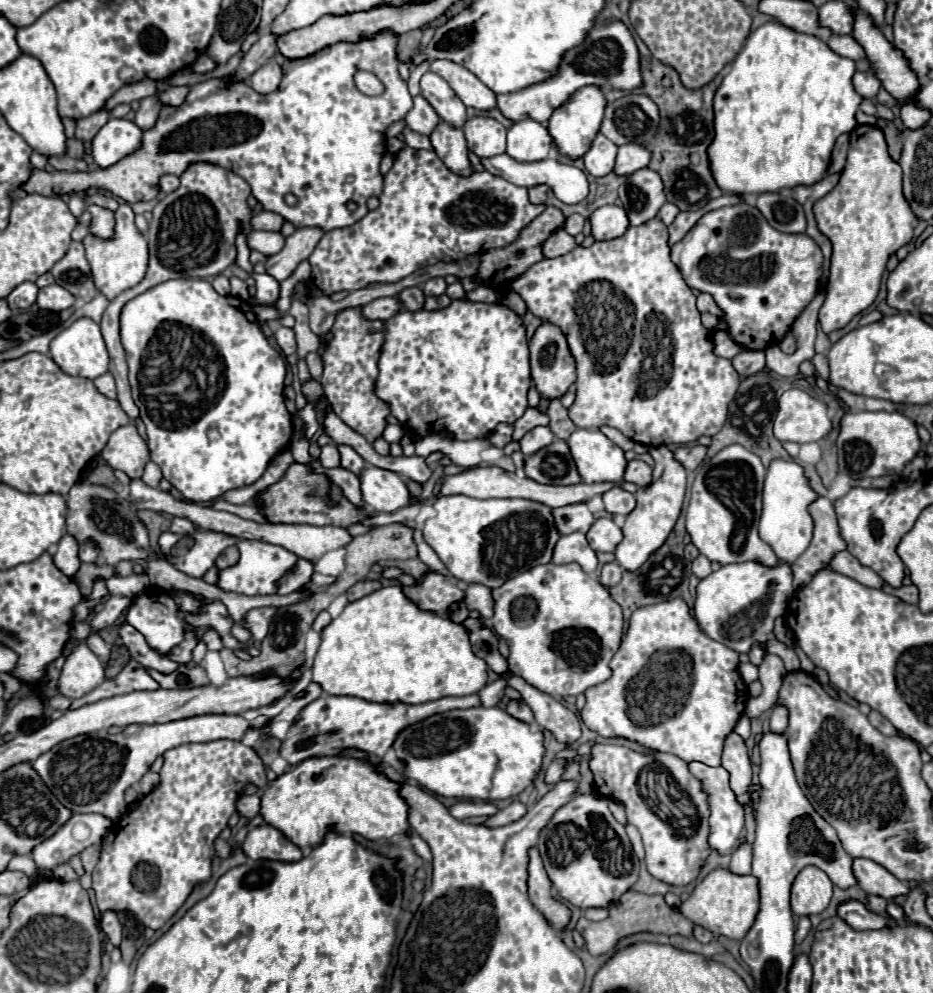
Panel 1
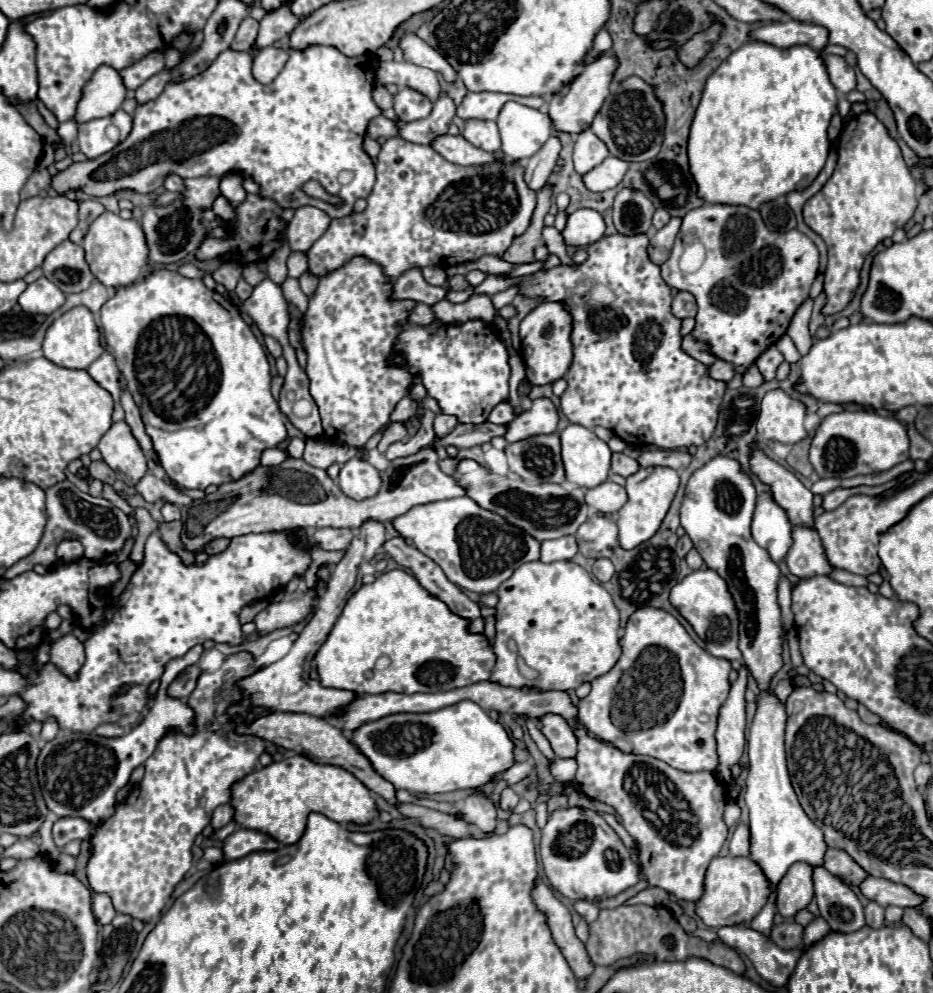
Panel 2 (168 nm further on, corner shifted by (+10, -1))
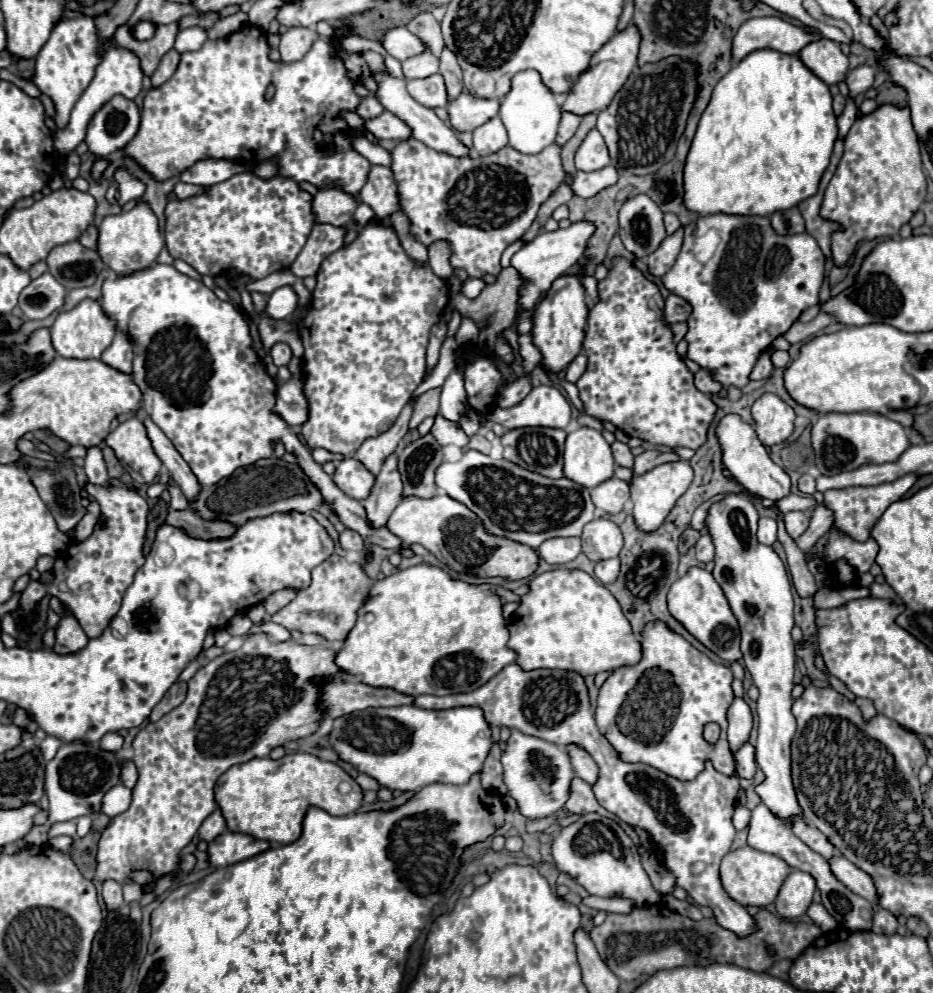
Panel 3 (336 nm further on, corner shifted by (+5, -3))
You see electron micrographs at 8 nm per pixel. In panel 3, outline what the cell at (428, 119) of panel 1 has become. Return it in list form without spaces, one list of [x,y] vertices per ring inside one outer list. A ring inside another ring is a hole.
[[[431,74],[427,78],[407,80],[407,90],[419,104],[423,104],[427,108],[447,106],[447,102],[449,102],[445,80],[441,74]]]

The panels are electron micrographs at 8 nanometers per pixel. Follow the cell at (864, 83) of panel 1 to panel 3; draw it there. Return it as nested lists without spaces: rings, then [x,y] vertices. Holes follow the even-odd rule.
[[[829,38],[809,42],[797,52],[797,58],[825,84],[837,84],[845,80],[849,72],[849,60],[839,50],[839,44]]]

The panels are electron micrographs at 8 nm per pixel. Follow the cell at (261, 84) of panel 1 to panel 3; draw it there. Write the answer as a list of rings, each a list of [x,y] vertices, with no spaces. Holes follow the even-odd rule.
[[[293,26],[289,30],[285,30],[281,34],[281,44],[279,44],[279,52],[281,52],[281,60],[283,62],[295,62],[301,60],[313,46],[313,42],[319,38],[319,34],[311,28],[299,28]]]

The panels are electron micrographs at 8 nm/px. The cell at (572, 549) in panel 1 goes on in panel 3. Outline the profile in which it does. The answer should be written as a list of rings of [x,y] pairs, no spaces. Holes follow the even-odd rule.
[[[549,538],[539,546],[539,556],[547,564],[567,564],[577,558],[581,552],[581,540],[579,538]]]

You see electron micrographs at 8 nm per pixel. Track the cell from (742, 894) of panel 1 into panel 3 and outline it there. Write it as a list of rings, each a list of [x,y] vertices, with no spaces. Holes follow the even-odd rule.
[[[743,846],[737,850],[727,852],[727,856],[721,862],[721,882],[723,888],[727,890],[727,894],[739,902],[741,906],[753,904],[757,908],[765,908],[767,904],[771,904],[783,884],[783,880],[791,874],[791,866],[781,860],[775,854],[767,854],[767,852],[759,852],[751,846]]]

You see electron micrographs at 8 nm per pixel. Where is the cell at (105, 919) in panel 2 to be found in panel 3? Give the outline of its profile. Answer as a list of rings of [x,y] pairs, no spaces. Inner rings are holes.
[[[105,880],[103,888],[101,888],[103,900],[107,904],[107,910],[119,910],[119,906],[123,904],[123,894],[121,894],[121,884],[115,880]]]

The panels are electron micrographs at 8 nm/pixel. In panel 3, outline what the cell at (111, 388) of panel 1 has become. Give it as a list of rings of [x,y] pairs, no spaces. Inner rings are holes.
[[[119,330],[113,338],[113,344],[103,352],[101,360],[121,372],[131,372],[131,362],[133,362],[133,342],[131,338]]]

